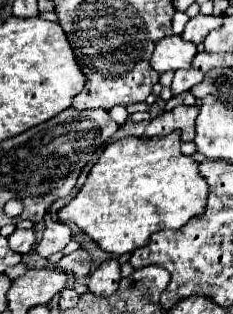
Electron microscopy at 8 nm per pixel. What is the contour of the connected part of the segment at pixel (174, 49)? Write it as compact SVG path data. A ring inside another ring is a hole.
M170 36L170 38L164 38L162 42L156 44L150 64L160 74L168 72L168 70L190 68L196 52L198 52L196 44L190 44L190 42L182 40L180 36Z

